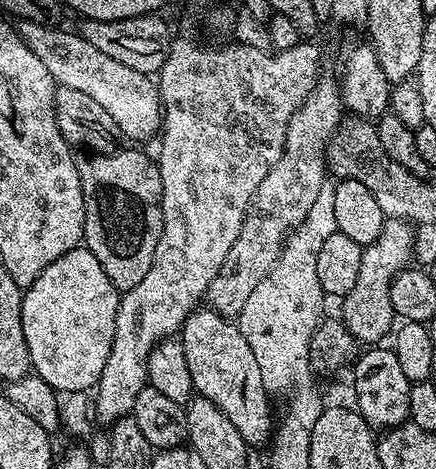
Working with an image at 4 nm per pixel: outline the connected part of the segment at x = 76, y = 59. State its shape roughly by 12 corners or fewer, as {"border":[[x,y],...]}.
{"border":[[16,29],[58,85],[99,102],[126,141],[160,133],[161,92],[76,31]]}

